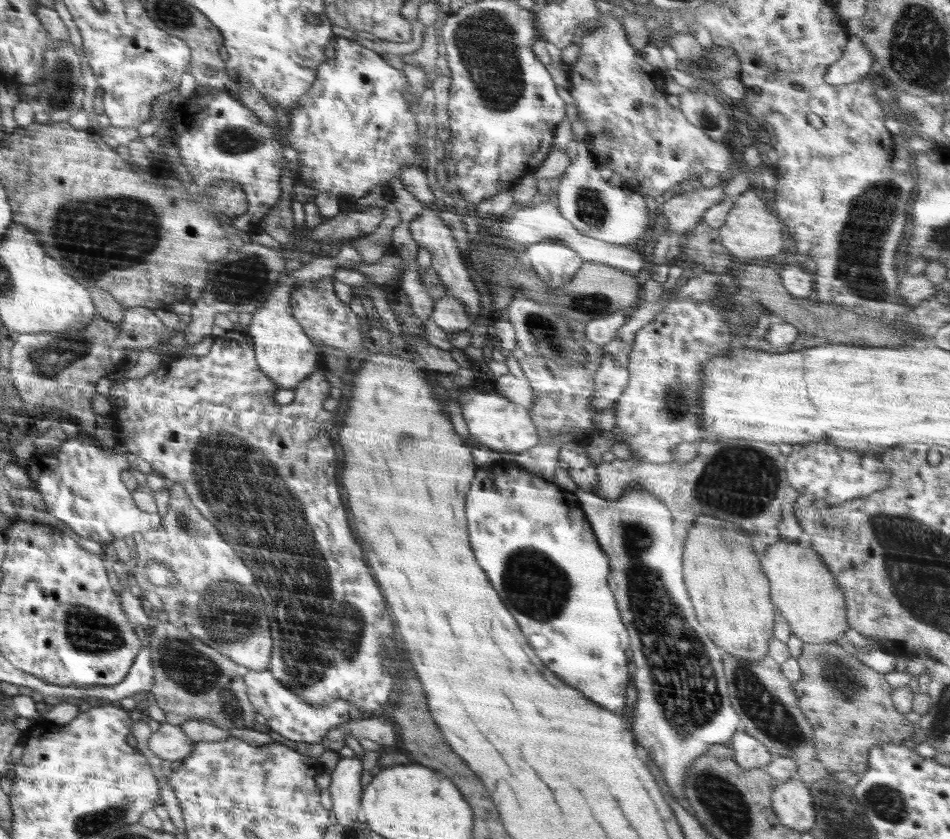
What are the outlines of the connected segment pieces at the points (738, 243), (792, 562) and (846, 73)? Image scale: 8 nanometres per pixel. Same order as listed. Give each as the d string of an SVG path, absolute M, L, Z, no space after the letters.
M753 190L744 191L735 198L735 203L726 220L717 231L722 245L729 250L736 260L742 262L773 263L774 257L783 251L783 223L765 200L758 197Z
M803 540L772 544L758 560L770 586L770 600L788 621L790 630L804 643L832 643L850 629L846 618L846 599L834 574L820 554Z
M852 35L839 60L827 69L824 81L832 85L854 83L868 74L874 61L861 38Z

